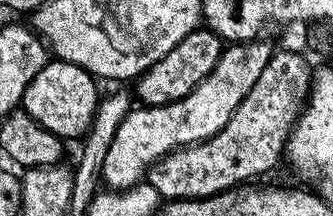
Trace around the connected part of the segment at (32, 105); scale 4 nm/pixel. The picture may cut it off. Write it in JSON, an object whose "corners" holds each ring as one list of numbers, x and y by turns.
{"corners":[[52,59,40,68,38,75,34,75,32,82,24,89,22,108,39,125,52,133,57,133,62,139,69,139,68,137,80,139,87,134,88,128,96,118,98,104,96,85,98,85,97,78,82,67,69,61]]}

